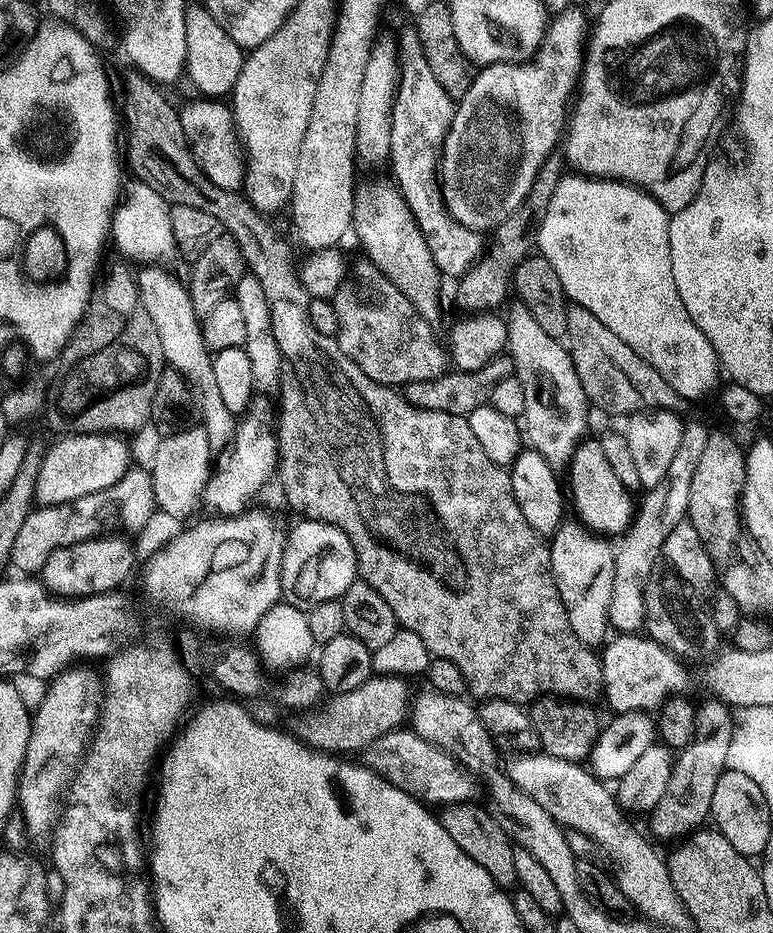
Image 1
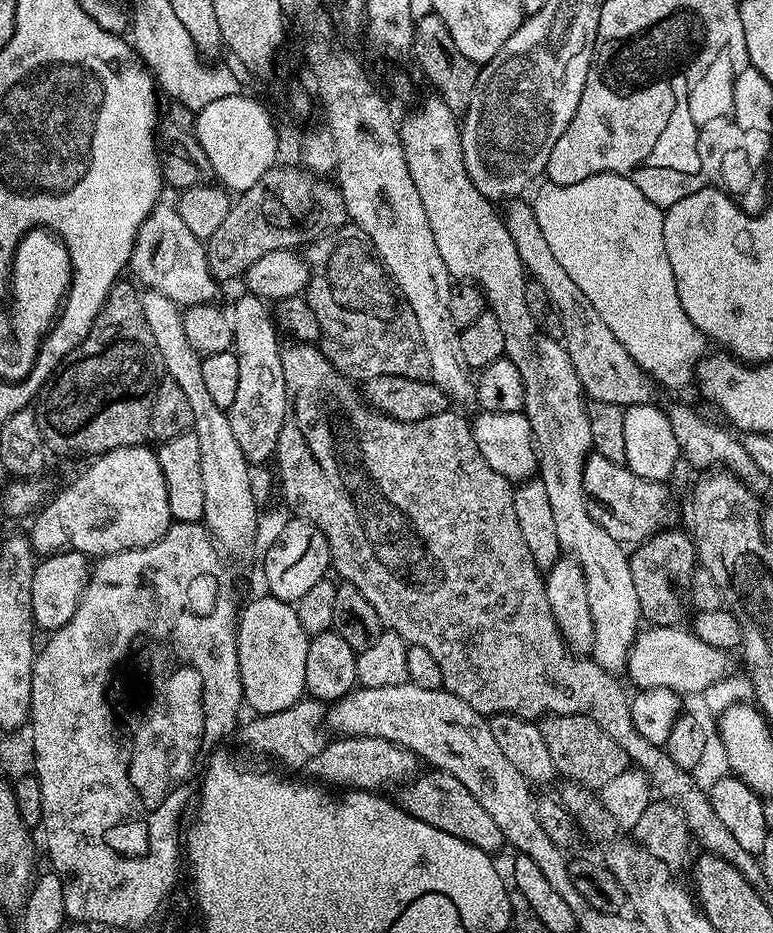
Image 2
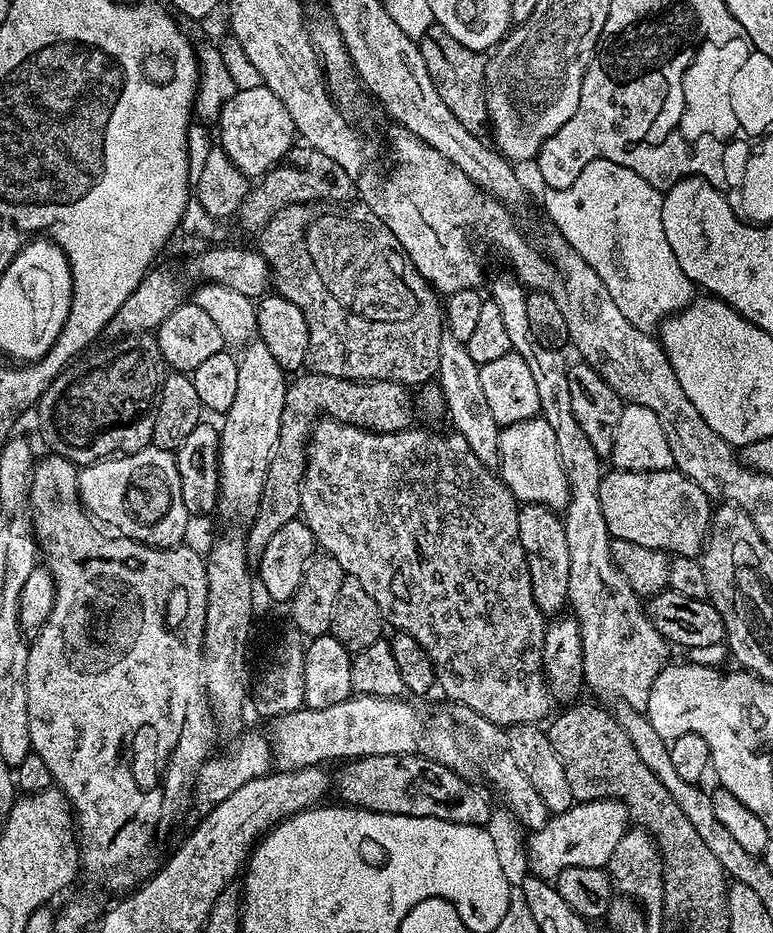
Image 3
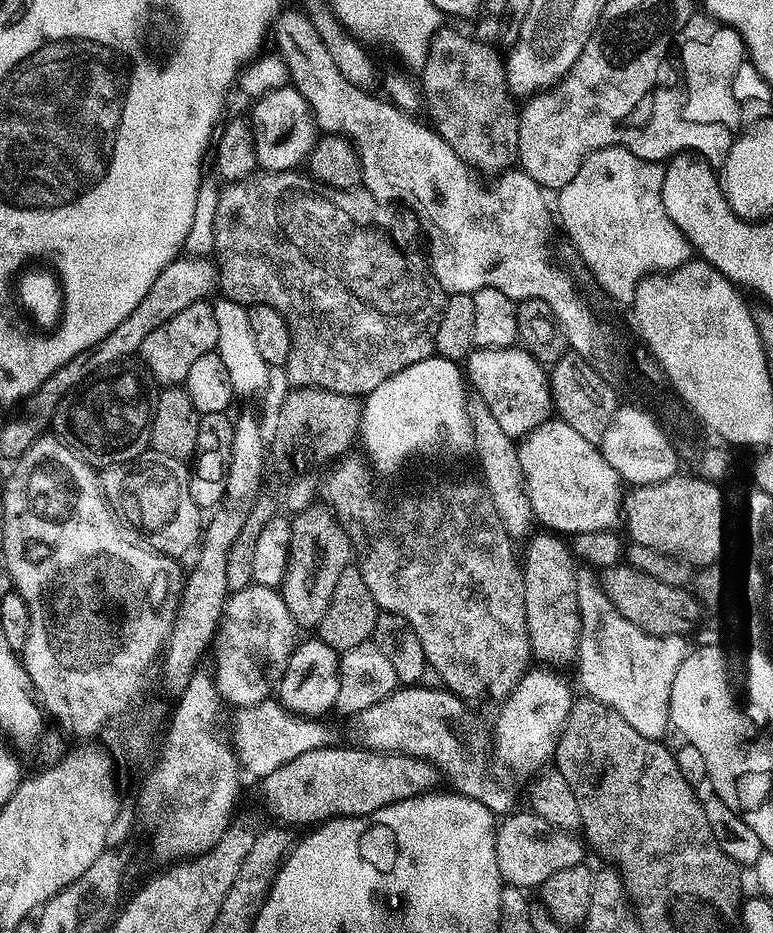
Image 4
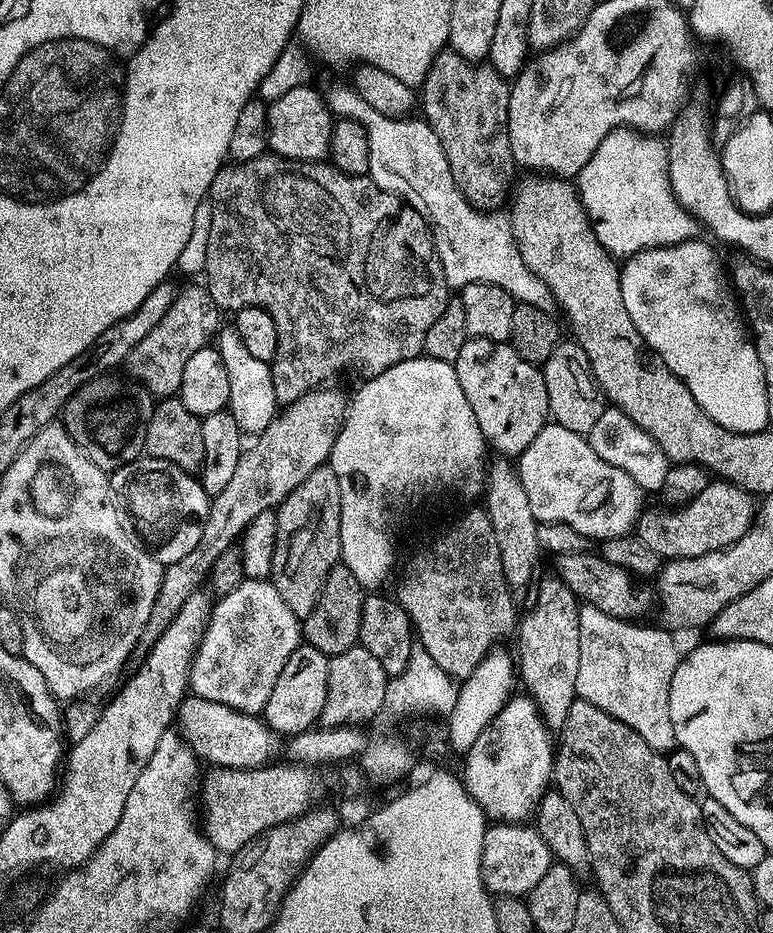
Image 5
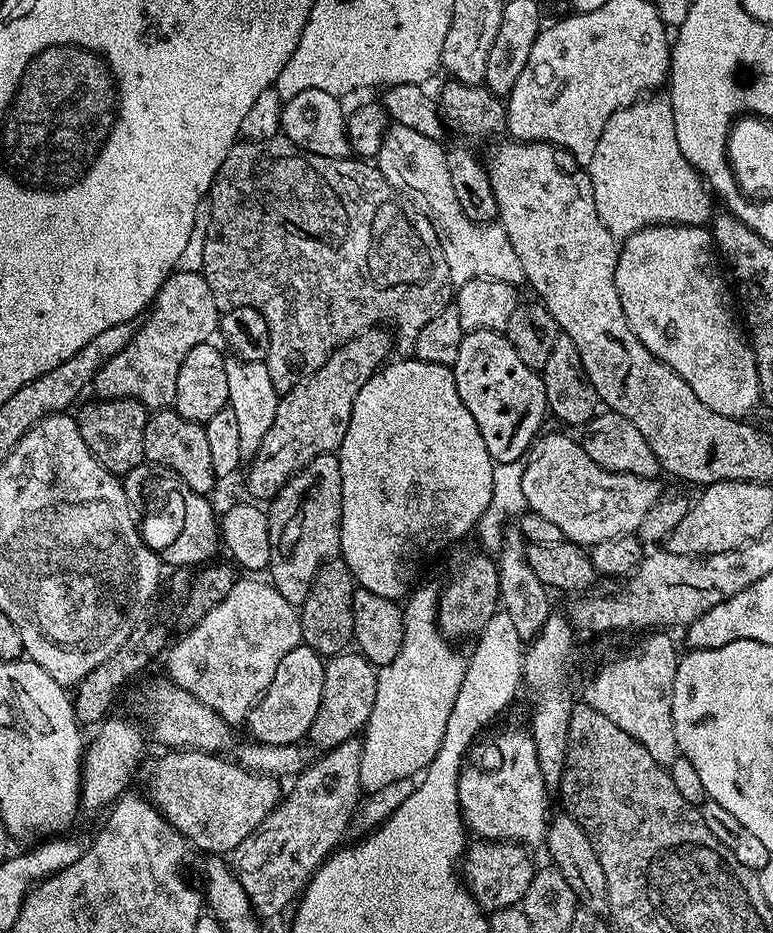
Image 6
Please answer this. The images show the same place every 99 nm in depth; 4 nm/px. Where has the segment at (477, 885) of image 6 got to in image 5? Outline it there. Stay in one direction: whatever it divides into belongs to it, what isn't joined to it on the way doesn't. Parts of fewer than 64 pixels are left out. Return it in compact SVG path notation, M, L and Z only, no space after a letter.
M492 822L485 827L482 878L489 893L497 897L527 897L553 863L552 851L535 827L524 822Z

